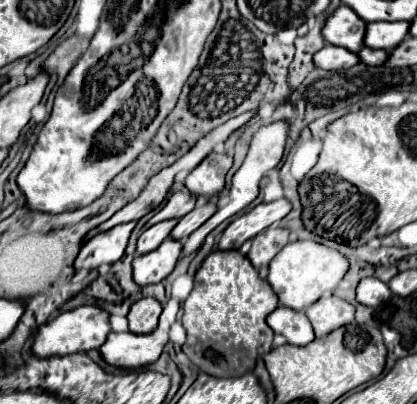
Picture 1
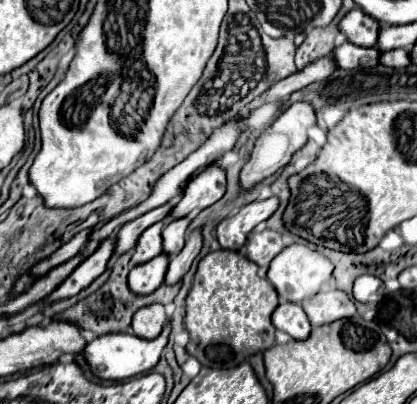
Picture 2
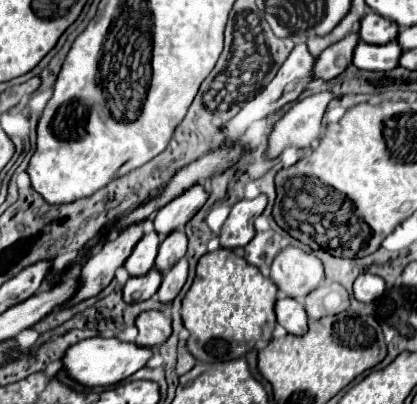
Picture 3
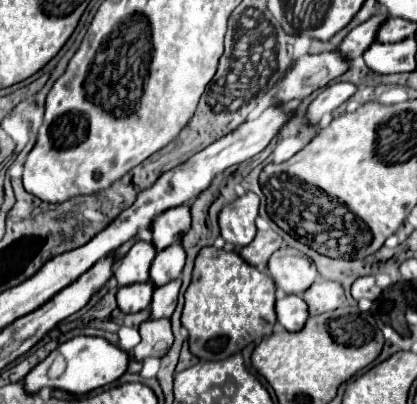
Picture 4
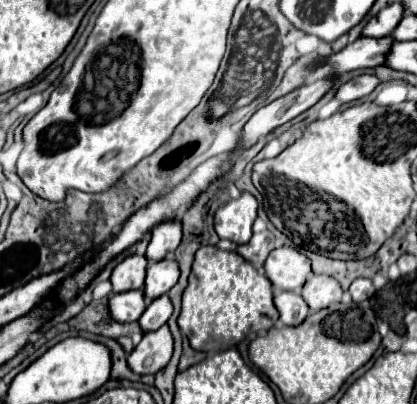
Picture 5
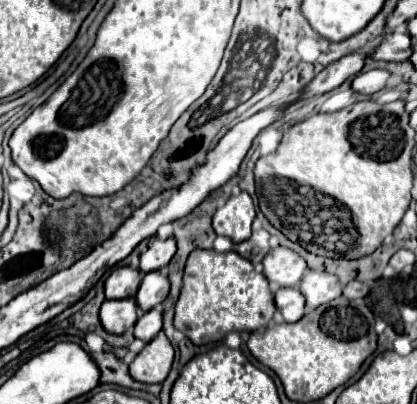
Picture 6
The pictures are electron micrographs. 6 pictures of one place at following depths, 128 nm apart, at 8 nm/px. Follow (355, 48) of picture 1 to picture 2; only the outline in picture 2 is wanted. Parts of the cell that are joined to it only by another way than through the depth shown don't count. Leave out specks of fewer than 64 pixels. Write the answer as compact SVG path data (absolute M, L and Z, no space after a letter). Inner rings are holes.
M354 8L350 10L342 22L340 22L340 30L348 36L348 40L356 46L364 46L364 48L370 48L370 46L376 46L378 44L378 30L380 30L380 24L368 16L364 10L360 8Z

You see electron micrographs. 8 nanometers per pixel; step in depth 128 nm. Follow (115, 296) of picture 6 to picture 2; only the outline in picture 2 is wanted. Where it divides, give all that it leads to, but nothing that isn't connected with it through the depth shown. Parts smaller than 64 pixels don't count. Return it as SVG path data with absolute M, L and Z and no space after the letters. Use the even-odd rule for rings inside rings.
M156 222L152 224L148 230L142 232L142 236L138 238L138 244L134 248L134 254L132 254L132 260L130 264L132 266L140 266L148 260L152 260L154 256L158 256L162 252L162 228L166 226L168 222Z

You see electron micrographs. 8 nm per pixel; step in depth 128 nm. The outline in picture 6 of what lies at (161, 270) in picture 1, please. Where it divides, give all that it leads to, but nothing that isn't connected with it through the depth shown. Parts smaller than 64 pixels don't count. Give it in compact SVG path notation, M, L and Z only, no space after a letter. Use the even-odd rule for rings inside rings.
M106 300L100 308L100 322L108 334L124 334L134 328L138 308L134 300Z

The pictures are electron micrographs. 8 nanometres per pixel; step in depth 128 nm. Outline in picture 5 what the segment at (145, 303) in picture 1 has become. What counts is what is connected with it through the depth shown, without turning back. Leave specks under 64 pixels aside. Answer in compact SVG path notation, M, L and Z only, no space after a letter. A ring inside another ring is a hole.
M164 324L164 328L144 334L142 342L128 356L128 366L132 368L132 372L146 376L166 368L170 358L172 358L172 334Z

